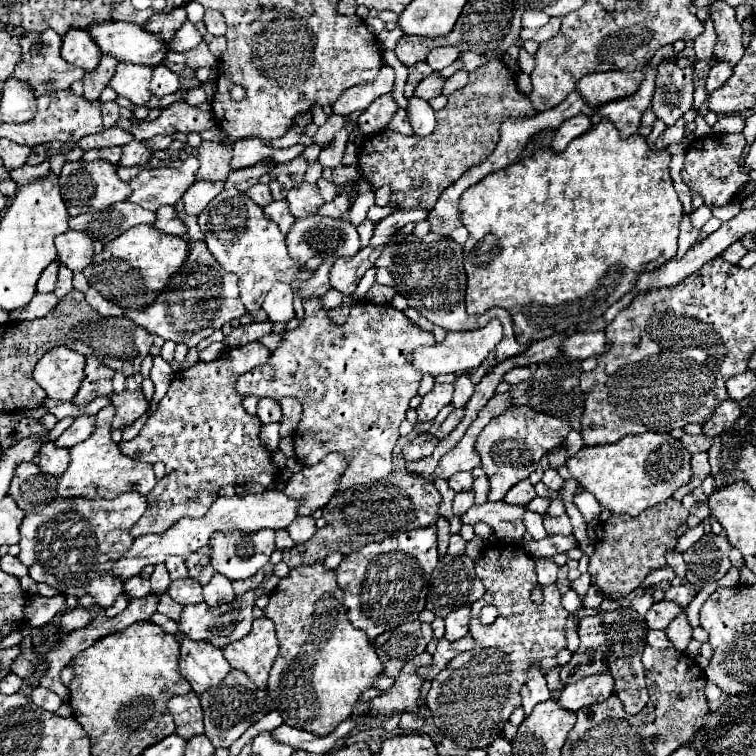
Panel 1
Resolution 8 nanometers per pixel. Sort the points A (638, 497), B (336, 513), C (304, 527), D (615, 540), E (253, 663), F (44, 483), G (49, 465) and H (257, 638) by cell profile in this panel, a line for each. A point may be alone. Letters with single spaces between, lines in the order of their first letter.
A
B
C
D
E H
F
G

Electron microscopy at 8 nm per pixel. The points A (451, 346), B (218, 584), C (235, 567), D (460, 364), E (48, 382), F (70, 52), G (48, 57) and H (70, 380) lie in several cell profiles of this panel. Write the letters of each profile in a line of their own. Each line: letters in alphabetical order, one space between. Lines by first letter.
A D
B
C
E H
F
G

